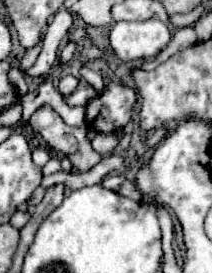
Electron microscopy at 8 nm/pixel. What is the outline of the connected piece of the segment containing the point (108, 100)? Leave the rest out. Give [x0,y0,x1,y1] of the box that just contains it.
[87,81,125,133]

